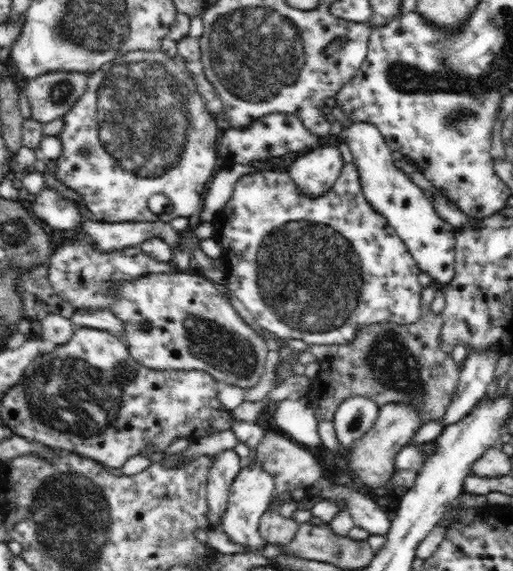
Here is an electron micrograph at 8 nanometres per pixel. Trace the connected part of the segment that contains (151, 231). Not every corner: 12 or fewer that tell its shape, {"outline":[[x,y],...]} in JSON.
{"outline":[[169,221],[81,222],[101,252],[139,246],[148,238],[179,242]]}

